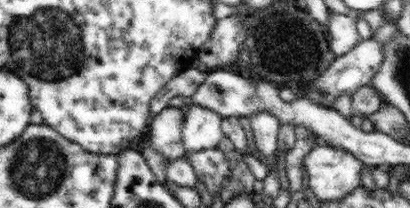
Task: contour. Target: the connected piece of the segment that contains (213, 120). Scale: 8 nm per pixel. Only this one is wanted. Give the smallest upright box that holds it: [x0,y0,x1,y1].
[182,105,225,159]

